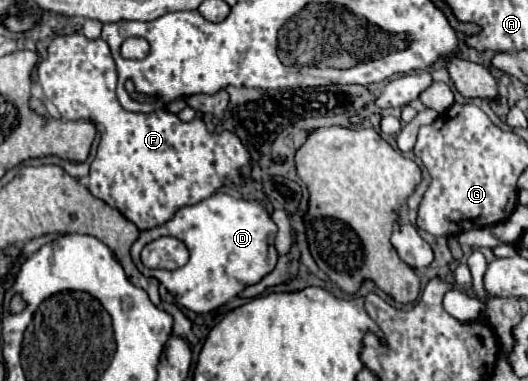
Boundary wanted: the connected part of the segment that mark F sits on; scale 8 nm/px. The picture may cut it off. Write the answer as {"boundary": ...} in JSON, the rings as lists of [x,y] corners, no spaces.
{"boundary":[[[71,34],[71,36],[57,36],[49,44],[49,56],[39,62],[37,74],[39,84],[43,86],[45,96],[57,106],[63,120],[79,120],[87,118],[95,124],[101,124],[105,132],[101,134],[101,142],[97,148],[97,156],[91,162],[91,174],[89,174],[89,192],[109,206],[121,210],[125,218],[129,218],[133,224],[139,226],[139,230],[147,230],[153,226],[159,226],[161,222],[167,222],[177,212],[177,206],[187,206],[193,202],[201,202],[201,198],[207,198],[217,188],[225,184],[225,180],[231,180],[235,184],[243,184],[243,178],[239,176],[239,168],[249,164],[249,154],[245,154],[245,148],[241,146],[241,140],[233,132],[223,134],[209,134],[205,128],[205,122],[201,118],[193,118],[191,122],[181,122],[175,114],[161,110],[139,114],[129,112],[121,108],[115,96],[117,86],[117,72],[115,62],[111,58],[109,46],[105,40],[87,40],[83,34]]]}

